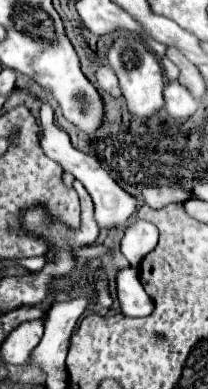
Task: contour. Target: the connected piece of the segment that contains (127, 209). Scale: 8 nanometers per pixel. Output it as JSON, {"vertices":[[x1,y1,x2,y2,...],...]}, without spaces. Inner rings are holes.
{"vertices":[[42,100,40,106,40,126,44,128,44,134,42,134,42,148,44,152,56,160,66,172,70,172,76,180,82,182,82,186,88,190,88,194,92,196,94,200,94,208,96,208,96,222,100,224,100,228,120,228,136,210,136,198,130,196,128,192,124,192,116,182,114,178,108,174,108,170,102,168,102,164,90,156,90,154,84,154,80,150,76,150,68,138,68,134,64,130,60,130,56,124,54,124,54,110,48,102]]}

